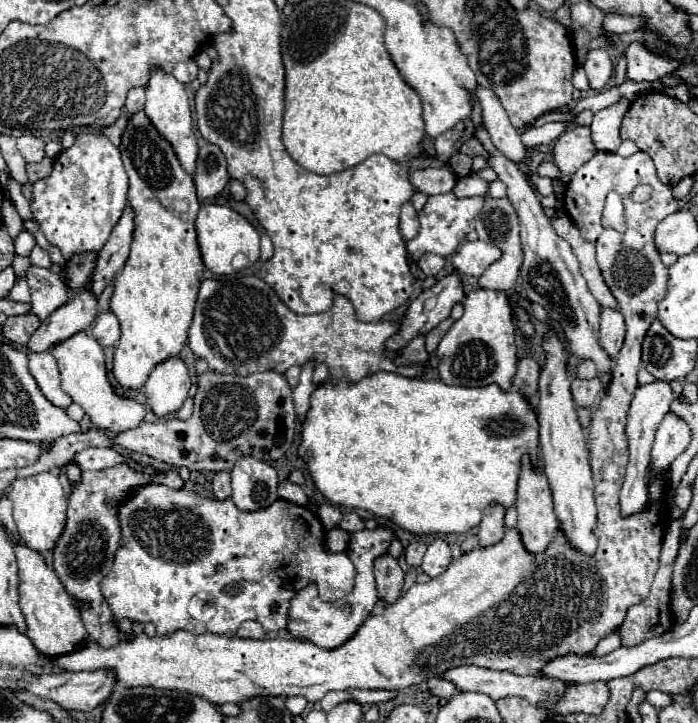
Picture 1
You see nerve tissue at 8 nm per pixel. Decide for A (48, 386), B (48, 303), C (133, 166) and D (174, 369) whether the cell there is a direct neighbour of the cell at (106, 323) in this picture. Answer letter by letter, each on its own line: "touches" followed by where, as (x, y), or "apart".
A: apart
B: apart
C: touches (119, 326)
D: apart

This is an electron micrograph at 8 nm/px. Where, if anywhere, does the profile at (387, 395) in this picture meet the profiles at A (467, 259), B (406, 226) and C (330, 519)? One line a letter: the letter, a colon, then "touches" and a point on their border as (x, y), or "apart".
A: apart
B: apart
C: touches (335, 505)

